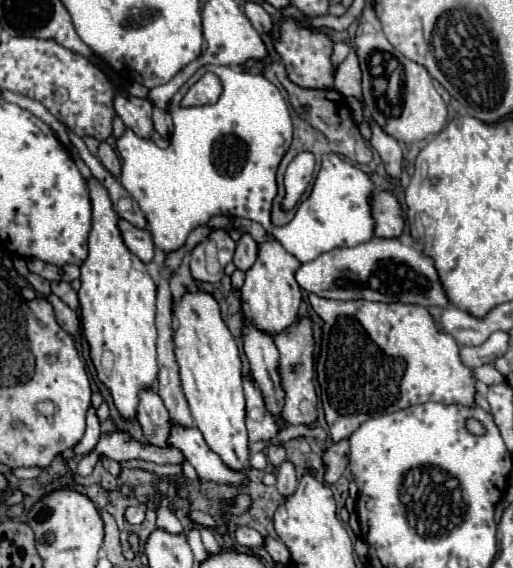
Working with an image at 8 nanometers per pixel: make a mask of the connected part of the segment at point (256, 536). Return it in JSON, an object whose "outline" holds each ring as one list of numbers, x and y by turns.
{"outline":[[237,528,235,540,243,548,263,548,265,546,265,538,253,528]]}

